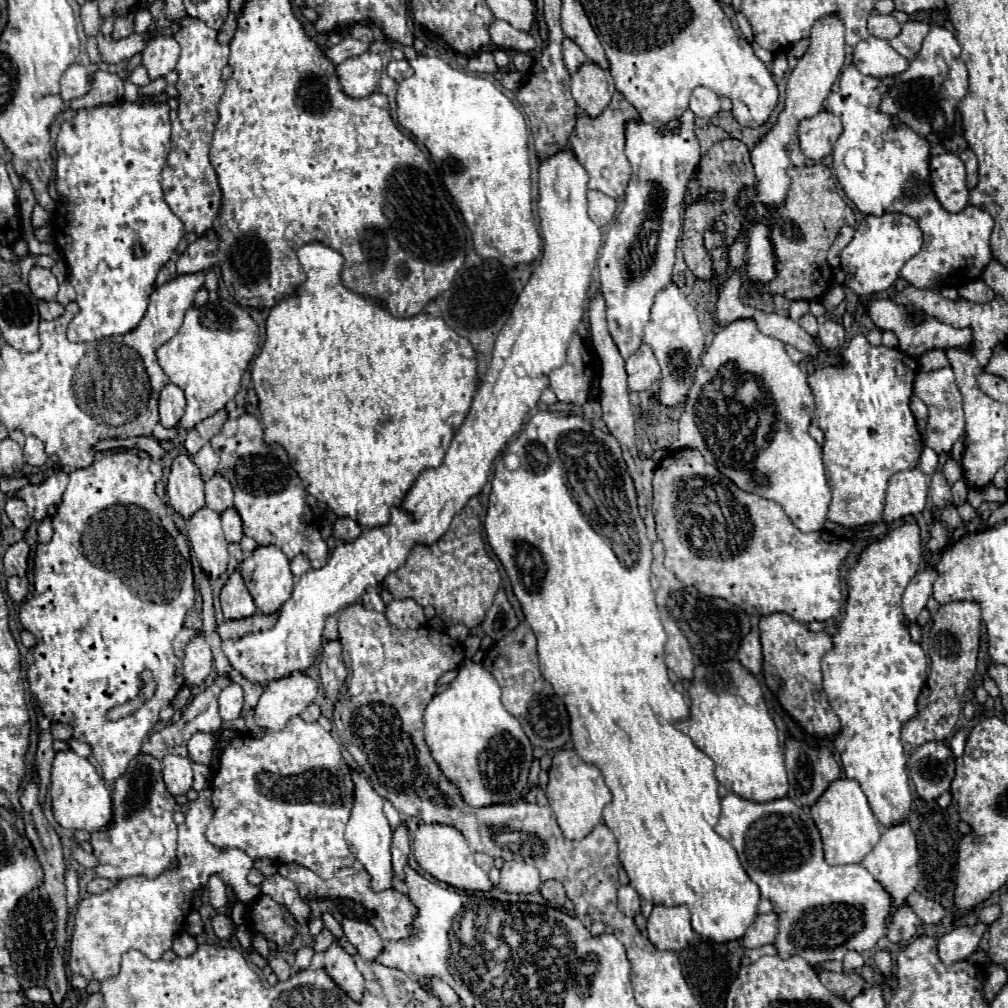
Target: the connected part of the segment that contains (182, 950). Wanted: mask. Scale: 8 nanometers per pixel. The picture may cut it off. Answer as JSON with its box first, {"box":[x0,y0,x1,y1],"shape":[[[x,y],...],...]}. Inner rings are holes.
{"box":[172,932,198,956],"shape":[[[188,932],[176,934],[174,944],[172,944],[172,950],[174,950],[178,956],[190,956],[196,948],[198,948],[198,942],[196,942],[194,936],[190,936]]]}

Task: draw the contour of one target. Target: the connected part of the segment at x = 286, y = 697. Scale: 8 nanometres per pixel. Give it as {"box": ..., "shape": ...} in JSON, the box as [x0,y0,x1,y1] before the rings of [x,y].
{"box":[256,672,318,730],"shape":[[[292,672],[284,680],[266,686],[256,710],[256,724],[268,730],[282,730],[292,716],[298,716],[314,702],[318,684],[304,672]]]}

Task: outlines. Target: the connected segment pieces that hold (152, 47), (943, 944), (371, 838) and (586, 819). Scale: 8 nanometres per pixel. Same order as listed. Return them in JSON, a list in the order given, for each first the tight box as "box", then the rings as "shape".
[{"box":[142,36,180,80],"shape":[[[156,36],[146,44],[142,52],[142,64],[148,68],[150,80],[156,80],[174,70],[178,56],[180,46],[174,36]]]},{"box":[938,924,988,964],"shape":[[[986,924],[958,926],[952,932],[944,934],[938,942],[940,960],[944,964],[954,964],[958,960],[966,960],[980,946],[980,940],[982,940],[986,928],[988,928]]]},{"box":[346,770,394,892],"shape":[[[352,770],[352,782],[354,782],[354,808],[352,808],[350,820],[346,824],[346,842],[352,850],[352,854],[364,864],[366,872],[372,876],[372,888],[376,892],[380,892],[380,890],[394,886],[394,872],[392,872],[392,864],[390,864],[392,830],[388,826],[386,816],[382,814],[384,798],[376,794],[370,780],[362,772]]]},{"box":[546,750,612,840],"shape":[[[558,750],[556,752],[556,766],[554,766],[554,756],[552,756],[552,766],[548,770],[550,782],[546,786],[546,796],[548,804],[552,806],[558,826],[562,828],[564,836],[568,840],[580,840],[588,836],[596,824],[602,822],[602,810],[612,802],[612,794],[604,784],[602,772],[580,760],[580,756],[574,750]]]}]

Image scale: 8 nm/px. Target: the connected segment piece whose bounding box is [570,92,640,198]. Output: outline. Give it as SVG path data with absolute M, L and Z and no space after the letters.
M614 92L610 104L604 108L604 112L596 118L590 118L588 114L580 112L578 122L574 126L574 132L570 136L570 148L580 160L580 164L590 174L588 188L600 190L612 198L622 198L624 190L632 178L632 166L628 164L628 158L624 156L624 142L626 142L626 122L638 118L636 108L620 94Z

